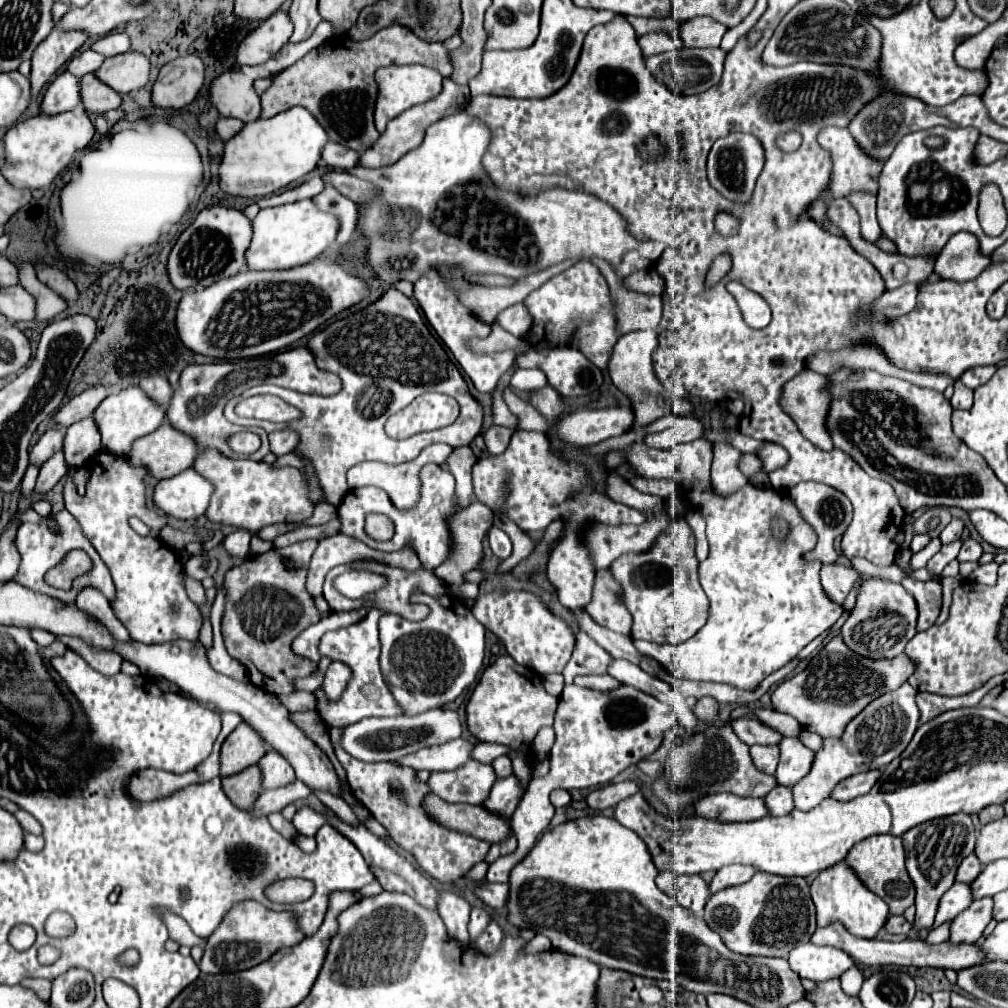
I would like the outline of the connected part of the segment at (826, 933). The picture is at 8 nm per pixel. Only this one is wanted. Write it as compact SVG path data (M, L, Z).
M832 923L828 927L818 927L812 935L812 943L814 945L830 945L830 947L838 947L838 949L846 951L858 967L862 967L862 965L876 965L876 967L878 965L900 965L900 967L914 965L914 967L940 967L940 969L950 967L954 971L960 971L968 965L976 965L976 963L984 961L984 951L976 943L930 945L920 939L916 939L916 941L904 939L900 943L888 943L888 941L878 941L878 939L860 939L860 937L852 937L840 923Z

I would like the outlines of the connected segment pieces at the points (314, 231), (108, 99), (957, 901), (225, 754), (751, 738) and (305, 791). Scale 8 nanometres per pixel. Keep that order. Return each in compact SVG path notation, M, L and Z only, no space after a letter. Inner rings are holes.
M302 199L290 205L260 209L252 219L254 237L248 247L248 267L250 269L290 269L304 263L310 263L322 255L334 241L340 231L340 221L336 215L318 209L312 199Z
M94 73L82 77L82 101L88 113L106 113L110 109L118 109L122 103L120 93L108 89Z
M954 883L940 899L934 925L938 927L944 921L952 921L952 917L956 917L956 913L962 913L964 909L968 909L968 905L972 901L974 901L972 887L964 885L964 883Z
M242 721L222 745L220 775L224 777L224 775L238 773L258 763L264 757L264 753L266 753L266 745L260 733L256 733L256 729L248 727L248 723Z
M740 717L730 721L736 737L740 737L740 741L744 741L746 745L778 745L782 735L776 733L774 729L766 727L764 723L760 723L758 719L750 719L750 717Z
M296 779L284 787L262 791L262 795L254 803L254 811L260 815L270 815L270 813L282 811L286 805L290 805L298 799L308 797L310 793L312 793L312 789L308 789L308 785L304 785L300 779Z

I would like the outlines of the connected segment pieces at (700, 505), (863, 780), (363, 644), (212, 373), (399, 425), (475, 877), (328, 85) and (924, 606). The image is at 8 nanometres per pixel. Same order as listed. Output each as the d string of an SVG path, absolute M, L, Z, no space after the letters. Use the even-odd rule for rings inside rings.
M696 439L696 441L692 441L692 443L684 443L684 445L678 445L678 447L674 447L674 449L654 449L654 447L648 447L644 441L638 441L638 443L632 443L630 447L628 447L628 455L626 455L628 459L628 463L630 463L630 467L632 467L632 471L638 475L638 477L644 477L644 479L672 479L674 483L676 483L676 487L678 487L678 495L680 497L684 497L684 501L692 507L692 509L696 509L696 511L700 511L700 515L704 517L704 521L706 521L706 535L708 535L708 543L710 543L710 555L708 555L708 559L704 561L704 563L700 563L700 585L702 585L702 589L704 589L704 593L708 595L708 601L710 601L710 607L708 607L708 619L706 619L706 623L704 623L704 627L702 629L698 629L698 633L694 635L694 637L690 637L688 641L684 641L684 643L680 643L680 645L658 645L658 644L679 644L679 643L656 643L654 639L660 635L660 623L668 623L668 625L678 625L678 623L682 623L681 621L681 613L687 613L687 605L686 605L686 612L683 612L684 610L679 611L679 616L677 618L671 618L671 621L665 621L664 615L666 614L664 611L662 611L661 604L663 601L660 601L660 603L656 603L656 609L652 609L650 612L650 625L652 625L652 639L649 639L648 641L634 641L634 645L636 645L636 649L640 649L640 653L646 653L648 657L652 657L652 659L656 659L658 663L662 663L674 677L682 677L682 679L696 679L696 681L712 681L712 683L726 683L726 685L732 685L732 687L738 687L738 689L754 689L756 685L760 685L760 681L764 681L764 677L768 677L770 673L774 673L774 671L778 671L780 667L784 667L788 661L792 661L814 637L818 637L822 631L826 631L828 627L832 627L836 621L838 621L838 617L842 615L842 605L836 605L834 601L828 601L828 597L824 597L824 589L822 589L822 585L820 585L820 563L816 563L816 561L804 561L804 553L808 553L808 551L812 551L814 547L816 547L816 531L808 525L808 521L804 521L804 517L800 517L800 511L796 509L796 505L792 505L792 499L788 499L788 493L786 491L778 491L778 489L774 489L774 487L756 487L756 485L744 485L744 489L738 489L736 493L730 493L730 495L720 495L720 493L716 493L714 489L712 489L712 481L710 481L710 465L712 465L713 461L713 448L712 444L708 439ZM770 517L782 517L784 521L788 521L790 523L790 535L788 535L788 539L786 539L786 543L778 543L774 537L772 537L772 533L770 533Z
M874 769L874 771L868 771L868 773L852 775L852 777L840 781L840 783L836 785L832 797L838 799L838 801L850 801L850 799L854 799L854 797L858 797L858 795L864 795L864 793L868 793L868 791L872 789L872 785L878 781L880 773L882 773L882 771L876 771L876 769Z
M370 609L368 615L360 621L350 625L348 629L330 631L320 641L320 653L330 657L332 661L342 661L350 665L352 669L352 681L348 689L342 693L342 697L328 705L322 689L316 691L318 699L318 713L322 721L328 727L348 727L364 717L398 717L404 715L404 709L400 709L398 701L392 699L392 691L384 683L384 677L380 673L380 639L378 639L378 619L384 615L382 609Z
M296 347L296 349L288 349L282 353L272 353L272 355L264 355L264 357L256 357L256 359L240 359L234 363L222 361L222 363L188 365L180 375L180 383L168 405L166 421L170 425L174 425L176 429L192 435L196 439L196 443L200 445L200 451L204 451L206 447L216 447L226 457L232 457L232 459L250 457L250 459L262 461L270 453L266 431L252 427L252 431L258 433L262 439L262 447L256 453L252 453L252 455L234 453L228 445L228 437L242 431L244 427L232 425L230 421L226 421L226 417L222 413L230 395L240 395L244 389L250 389L258 383L272 383L272 385L280 385L286 389L294 389L298 393L316 393L316 395L334 395L340 389L338 377L334 373L320 371L316 367L316 361L314 361L310 349L306 349L306 347Z
M424 393L386 421L386 433L392 439L408 439L420 431L450 425L456 421L456 417L456 399L442 393Z
M476 863L476 865L464 875L464 879L466 879L466 881L472 881L472 883L482 883L482 879L486 877L486 869L488 869L486 863Z
M390 25L364 41L352 41L348 35L338 35L306 53L300 61L296 61L296 65L278 73L272 89L262 95L262 117L274 117L294 105L306 107L328 131L330 141L364 153L378 139L378 131L374 127L374 107L378 97L378 83L374 77L376 69L410 63L434 67L444 77L450 77L454 71L450 51L444 43L422 41L402 25Z
M904 579L902 581L904 589L912 593L912 597L918 603L918 623L920 627L928 629L940 615L940 605L942 605L942 587L936 581L914 581L914 579Z

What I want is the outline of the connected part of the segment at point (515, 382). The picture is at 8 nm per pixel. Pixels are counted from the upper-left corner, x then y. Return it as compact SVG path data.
M518 369L510 381L510 387L518 391L536 391L544 385L548 385L548 381L540 369Z

